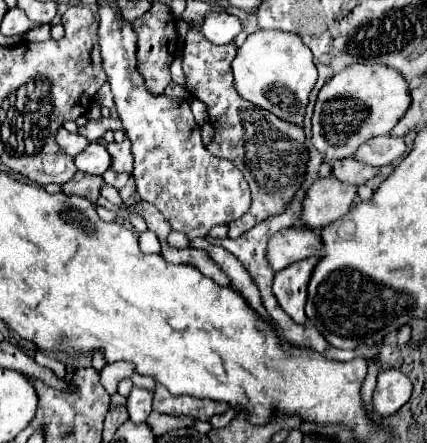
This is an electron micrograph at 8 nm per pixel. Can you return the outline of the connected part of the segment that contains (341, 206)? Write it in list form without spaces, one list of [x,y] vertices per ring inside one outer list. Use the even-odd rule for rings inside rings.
[[[326,177],[326,179],[318,179],[310,185],[310,189],[306,191],[304,195],[304,201],[302,201],[302,215],[300,215],[300,221],[304,227],[316,231],[320,227],[324,227],[324,223],[332,223],[336,221],[340,215],[346,215],[348,209],[352,207],[354,203],[354,197],[356,197],[356,187],[348,187],[346,183],[336,183],[334,179]]]

